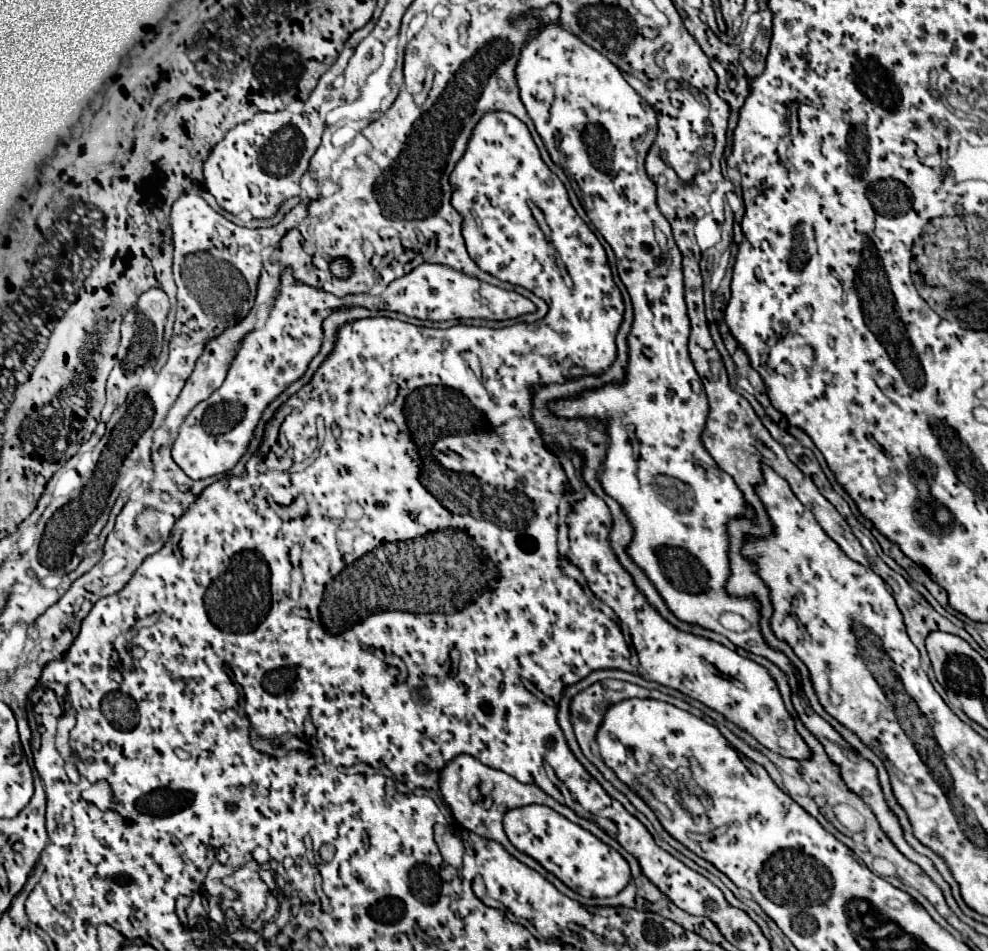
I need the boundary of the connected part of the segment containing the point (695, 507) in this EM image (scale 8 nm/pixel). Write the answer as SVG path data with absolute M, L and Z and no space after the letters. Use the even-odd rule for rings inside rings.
M551 4L543 10L531 10L531 14L543 18L547 24L521 52L515 70L521 100L553 162L559 164L559 158L565 158L563 168L577 182L577 188L593 200L593 208L587 210L587 216L611 244L617 256L619 278L623 280L635 310L625 382L621 386L607 384L571 400L551 402L551 410L565 418L593 416L607 420L609 448L605 470L599 478L605 492L623 506L635 528L635 536L627 550L629 556L645 570L679 620L727 636L735 646L765 656L789 676L793 706L799 718L821 740L829 758L841 768L847 788L871 806L881 828L899 852L919 864L943 890L947 904L955 908L951 888L933 862L905 842L903 828L883 798L875 766L849 746L829 722L811 710L799 686L799 670L795 670L783 652L771 650L763 640L759 630L759 600L755 596L731 596L725 590L731 576L727 524L741 516L755 518L755 510L747 506L735 480L715 464L701 442L709 404L687 350L691 326L683 300L681 266L669 264L665 274L657 272L659 266L655 264L655 258L661 250L655 242L653 222L645 208L645 204L655 198L655 184L645 172L645 156L657 136L655 110L625 82L617 66L557 24L559 6ZM723 612L741 614L751 622L751 628L741 634L725 630L719 624Z

